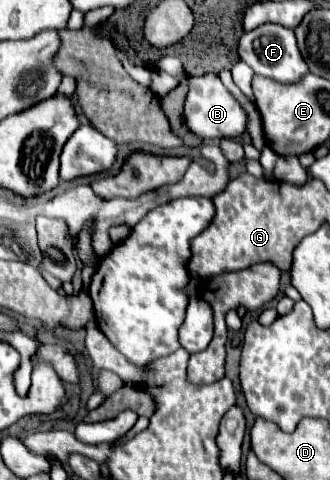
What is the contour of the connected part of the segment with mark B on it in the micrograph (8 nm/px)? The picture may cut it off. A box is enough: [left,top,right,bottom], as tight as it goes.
[157,55,247,139]

